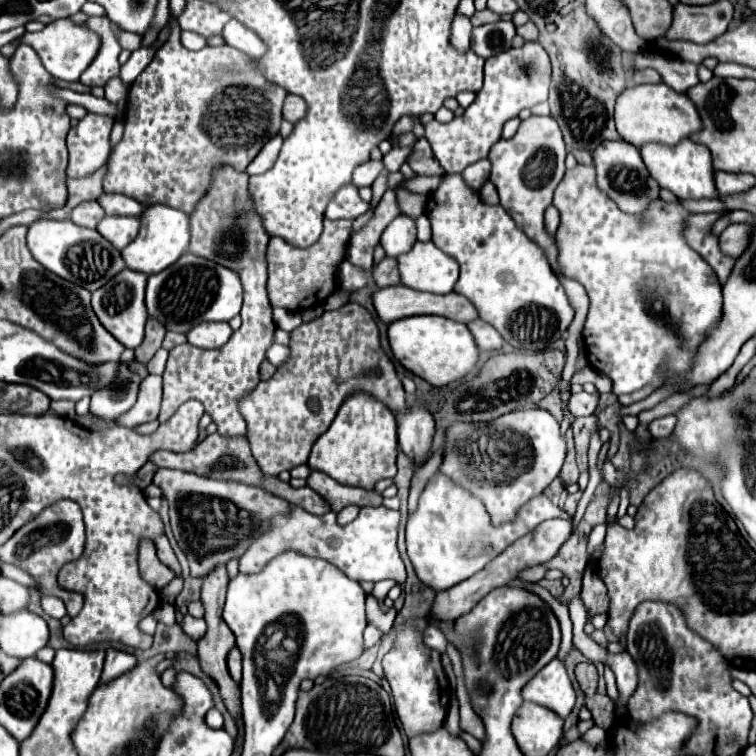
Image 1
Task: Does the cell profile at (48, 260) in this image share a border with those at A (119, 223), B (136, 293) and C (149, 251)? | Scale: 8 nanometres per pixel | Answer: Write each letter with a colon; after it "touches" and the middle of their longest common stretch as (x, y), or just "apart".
A: touches (107, 239)
B: touches (109, 280)
C: touches (123, 258)

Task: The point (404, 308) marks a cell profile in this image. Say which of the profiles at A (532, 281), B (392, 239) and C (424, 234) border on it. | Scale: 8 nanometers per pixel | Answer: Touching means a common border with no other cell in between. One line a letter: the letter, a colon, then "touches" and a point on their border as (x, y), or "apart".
A: touches (469, 300)
B: apart
C: apart

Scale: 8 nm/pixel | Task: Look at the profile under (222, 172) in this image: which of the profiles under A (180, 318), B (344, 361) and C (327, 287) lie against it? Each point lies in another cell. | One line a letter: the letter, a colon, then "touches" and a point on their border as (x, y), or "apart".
A: touches (227, 268)
B: touches (239, 409)
C: touches (267, 274)

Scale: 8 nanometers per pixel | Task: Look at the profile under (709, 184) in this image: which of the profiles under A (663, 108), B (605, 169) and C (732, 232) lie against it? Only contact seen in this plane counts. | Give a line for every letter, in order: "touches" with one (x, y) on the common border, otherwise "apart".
A: touches (664, 144)
B: touches (648, 170)
C: apart

